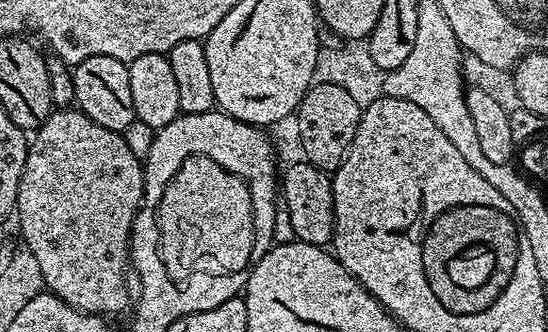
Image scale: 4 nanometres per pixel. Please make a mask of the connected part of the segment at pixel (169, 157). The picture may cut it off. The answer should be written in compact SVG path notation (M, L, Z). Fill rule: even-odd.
M219 110L177 116L174 122L156 132L156 141L152 143L150 154L146 157L144 195L147 203L163 205L164 193L179 175L184 163L192 156L208 156L218 162L218 166L230 170L235 176L241 176L248 183L248 189L252 192L252 213L256 215L259 243L271 245L278 219L278 172L276 176L276 152L272 149L272 140L264 132L267 131L263 127L235 120L227 112Z

